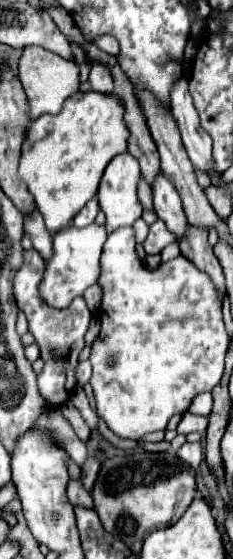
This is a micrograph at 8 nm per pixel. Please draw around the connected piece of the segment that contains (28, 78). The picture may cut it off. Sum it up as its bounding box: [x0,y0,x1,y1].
[19,47,79,119]

